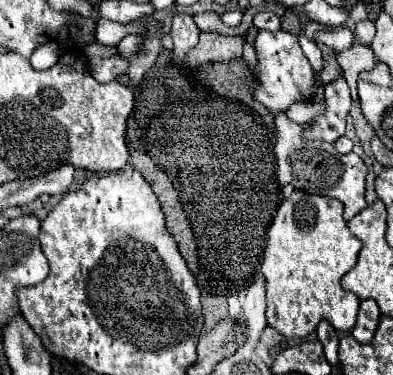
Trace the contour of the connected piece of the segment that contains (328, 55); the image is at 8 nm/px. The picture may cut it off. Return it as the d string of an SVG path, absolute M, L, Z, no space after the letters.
M317 44L319 48L321 48L321 52L323 52L323 60L325 60L325 66L323 66L323 72L321 72L321 80L325 82L325 84L329 84L329 82L335 82L339 76L341 76L341 68L339 68L339 64L337 64L337 60L335 60L335 52L329 48L329 46L325 46L325 44Z

